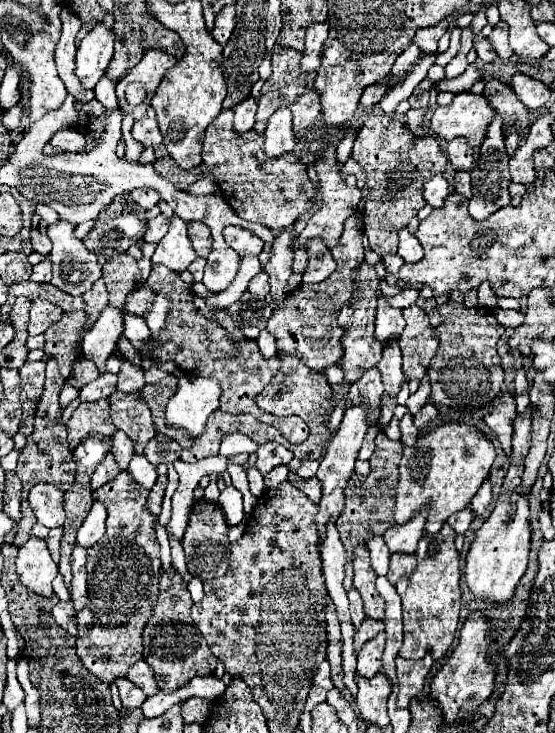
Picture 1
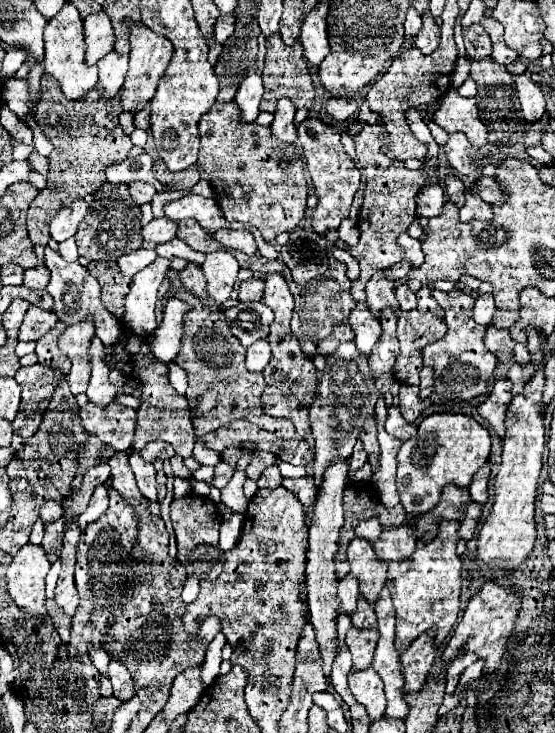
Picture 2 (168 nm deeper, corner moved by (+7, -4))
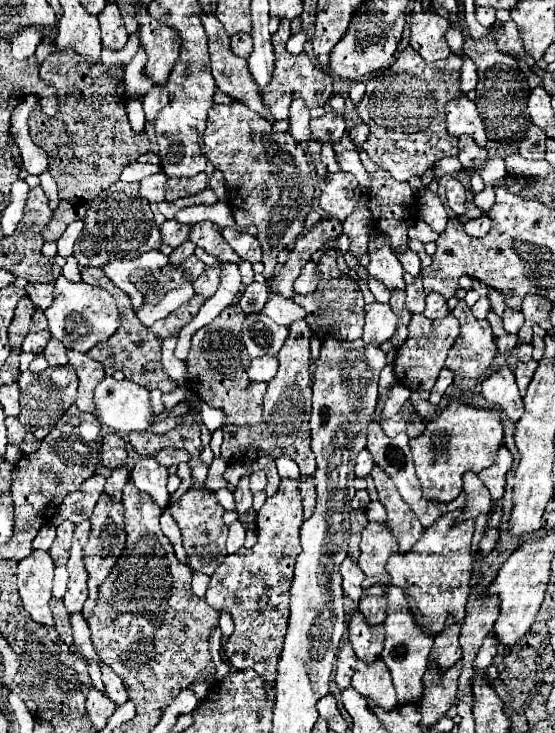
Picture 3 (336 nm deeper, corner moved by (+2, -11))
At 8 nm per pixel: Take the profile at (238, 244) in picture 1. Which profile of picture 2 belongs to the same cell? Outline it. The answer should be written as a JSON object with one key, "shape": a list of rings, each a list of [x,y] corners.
{"shape":[[[222,228],[218,232],[214,232],[214,238],[224,244],[226,248],[234,248],[234,250],[242,250],[246,254],[256,254],[256,242],[254,236],[248,230],[230,230],[230,228]]]}

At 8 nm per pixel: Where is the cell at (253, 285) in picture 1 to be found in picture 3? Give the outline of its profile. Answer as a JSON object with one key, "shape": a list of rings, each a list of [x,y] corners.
{"shape":[[[251,283],[251,285],[247,285],[243,297],[239,299],[239,307],[245,313],[259,313],[263,309],[267,297],[269,297],[269,291],[267,291],[265,283]]]}

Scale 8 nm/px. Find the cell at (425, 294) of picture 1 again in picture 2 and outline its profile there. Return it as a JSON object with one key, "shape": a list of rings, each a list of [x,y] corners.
{"shape":[[[426,286],[426,288],[420,288],[420,290],[416,292],[416,296],[418,296],[418,310],[420,310],[420,312],[432,312],[432,314],[436,314],[436,316],[442,314],[442,308],[440,308],[438,302],[432,298],[432,292],[430,292],[428,286]]]}

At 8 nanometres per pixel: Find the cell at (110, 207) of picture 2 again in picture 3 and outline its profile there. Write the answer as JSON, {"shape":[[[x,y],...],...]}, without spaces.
{"shape":[[[119,183],[99,193],[85,215],[83,235],[75,243],[75,259],[81,267],[105,267],[111,259],[137,259],[161,247],[161,231],[153,221],[147,199],[139,195],[139,183]]]}

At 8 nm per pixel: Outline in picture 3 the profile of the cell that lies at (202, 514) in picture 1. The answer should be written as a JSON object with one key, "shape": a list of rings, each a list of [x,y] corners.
{"shape":[[[191,489],[187,491],[177,503],[169,507],[171,515],[175,517],[181,535],[183,535],[183,547],[187,551],[187,565],[193,573],[205,573],[213,575],[215,569],[225,561],[225,539],[227,539],[227,525],[221,521],[223,507],[217,503],[213,491],[207,489]]]}

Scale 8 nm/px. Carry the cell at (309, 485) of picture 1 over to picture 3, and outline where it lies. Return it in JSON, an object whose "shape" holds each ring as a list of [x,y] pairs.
{"shape":[[[301,479],[299,481],[299,493],[301,493],[301,499],[303,499],[303,509],[305,509],[305,519],[309,519],[313,515],[313,509],[315,509],[315,497],[317,497],[317,491],[313,487],[313,483],[309,479]]]}

